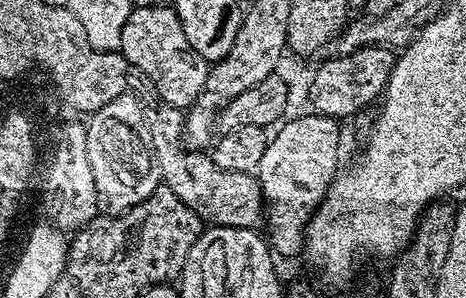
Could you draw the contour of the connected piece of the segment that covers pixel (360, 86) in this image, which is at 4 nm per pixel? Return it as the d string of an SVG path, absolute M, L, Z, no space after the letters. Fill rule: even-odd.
M359 47L354 53L333 54L331 58L313 73L308 99L315 114L329 115L337 121L345 121L358 114L363 107L370 106L372 102L375 104L383 96L384 86L390 81L390 73L397 60L390 47Z

